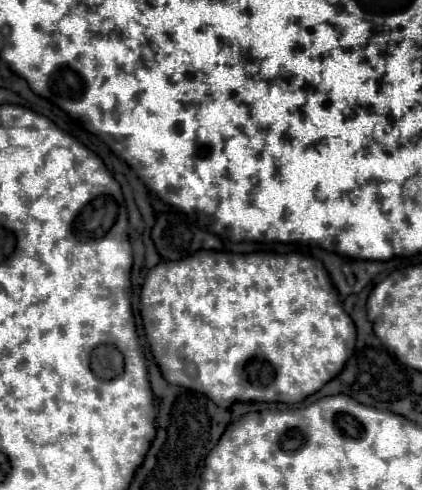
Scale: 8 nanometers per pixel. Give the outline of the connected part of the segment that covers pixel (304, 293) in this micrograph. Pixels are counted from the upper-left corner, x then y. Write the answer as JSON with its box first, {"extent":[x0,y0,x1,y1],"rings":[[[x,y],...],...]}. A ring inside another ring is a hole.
{"extent":[141,249,355,407],"rings":[[[201,249],[193,255],[177,261],[163,261],[157,267],[153,267],[141,287],[141,317],[147,341],[151,345],[151,353],[165,375],[167,383],[181,385],[185,389],[199,391],[207,395],[215,405],[219,407],[231,407],[235,401],[241,403],[253,402],[280,402],[287,404],[299,403],[305,397],[317,393],[325,383],[329,383],[333,377],[341,373],[345,367],[353,347],[355,347],[355,325],[351,317],[343,311],[339,293],[335,291],[335,285],[329,279],[329,273],[325,271],[323,263],[311,257],[305,257],[299,253],[225,253],[225,251],[207,251]]]}

